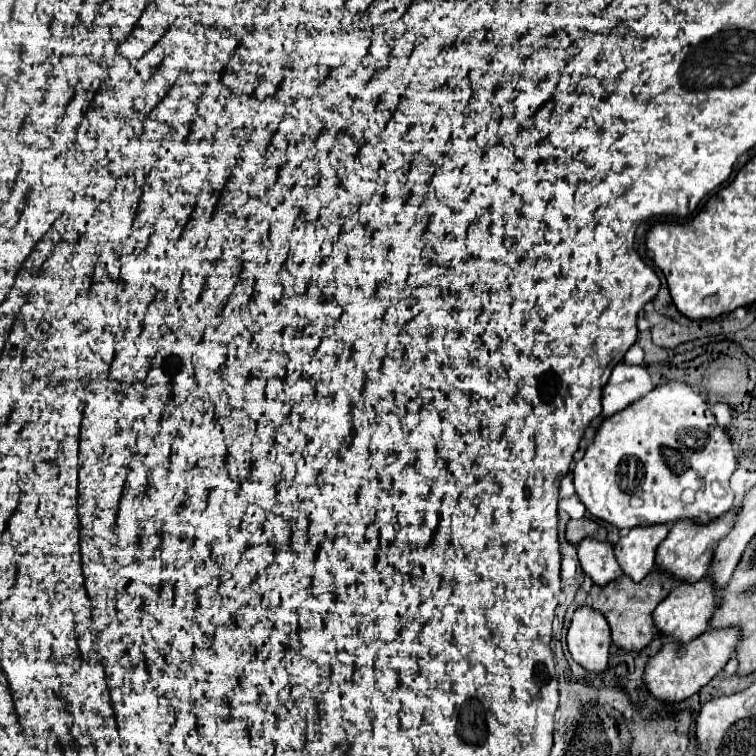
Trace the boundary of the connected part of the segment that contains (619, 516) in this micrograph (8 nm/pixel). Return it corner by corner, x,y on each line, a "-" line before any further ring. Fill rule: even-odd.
668,381
654,387
626,409
604,419
596,431
594,441
588,445
584,457
574,467
574,487
592,517
608,521
618,529
638,527
636,523
670,525
678,519
694,519
704,523
732,509
734,493
730,489
730,477
734,473
734,465
736,459
730,437
718,425
706,399
692,391
686,383
-
686,489
692,489
694,493
692,503
684,501

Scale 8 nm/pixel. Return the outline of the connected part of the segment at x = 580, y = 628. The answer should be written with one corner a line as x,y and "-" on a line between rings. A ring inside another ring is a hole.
588,605
578,607
568,627
568,651
574,661
592,673
602,673
608,669
610,645
610,625
606,617

